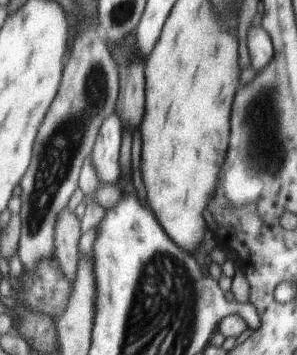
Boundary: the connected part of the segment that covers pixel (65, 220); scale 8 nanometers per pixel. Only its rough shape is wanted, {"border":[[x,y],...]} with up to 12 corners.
{"border":[[71,209],[59,212],[56,253],[72,281],[78,270],[81,221]]}

